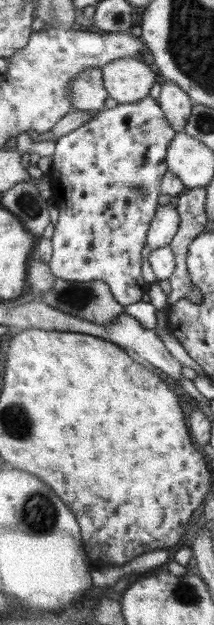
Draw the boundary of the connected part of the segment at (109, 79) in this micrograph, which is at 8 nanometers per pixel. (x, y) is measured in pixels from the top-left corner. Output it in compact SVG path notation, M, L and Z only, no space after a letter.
M120 58L101 69L104 88L118 104L132 104L146 98L156 83L156 74L141 59Z

